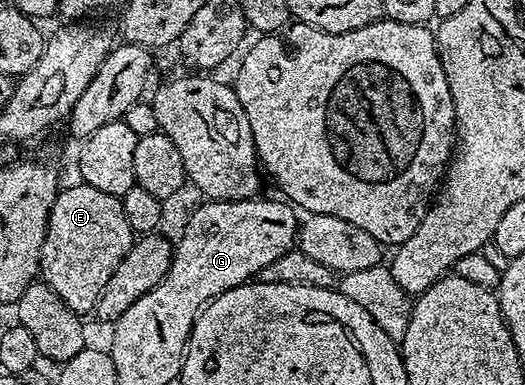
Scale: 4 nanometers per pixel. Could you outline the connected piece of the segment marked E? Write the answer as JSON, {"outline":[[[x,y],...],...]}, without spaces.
{"outline":[[[75,182],[71,188],[63,187],[48,218],[44,250],[40,254],[41,283],[48,285],[74,313],[93,313],[97,309],[104,286],[108,286],[108,278],[112,278],[112,270],[120,266],[124,254],[128,254],[135,239],[136,234],[128,226],[128,218],[124,218],[119,197],[104,194],[104,190],[96,190],[96,186],[81,182]]]}

